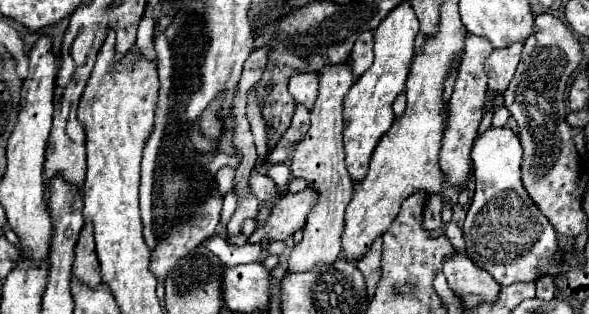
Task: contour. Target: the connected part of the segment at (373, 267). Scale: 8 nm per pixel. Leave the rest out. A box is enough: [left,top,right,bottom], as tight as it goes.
[356,238,382,298]

